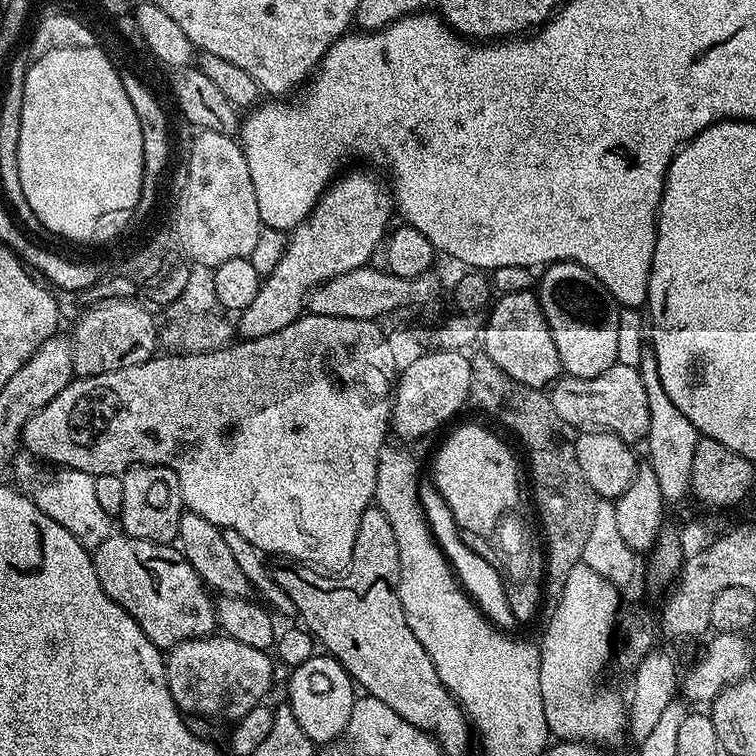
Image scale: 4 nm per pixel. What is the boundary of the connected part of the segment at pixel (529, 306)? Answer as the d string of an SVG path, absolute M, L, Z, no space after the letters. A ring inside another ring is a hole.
M535 291L503 294L500 301L491 305L484 321L482 333L483 355L489 356L494 366L506 370L514 382L522 382L522 386L530 386L541 390L561 379L562 369L558 358L558 346L554 346L554 338L550 334L550 326L540 309L540 302Z

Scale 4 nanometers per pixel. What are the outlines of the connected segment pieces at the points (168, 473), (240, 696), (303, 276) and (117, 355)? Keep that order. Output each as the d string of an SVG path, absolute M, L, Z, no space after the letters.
M163 462L134 464L122 474L122 510L118 524L123 535L142 538L155 544L172 544L178 534L178 522L185 511L178 474Z
M223 634L199 636L193 640L178 642L167 649L164 662L170 694L181 713L189 717L209 716L212 720L232 720L231 722L239 722L265 699L264 695L272 688L272 664L274 665L273 657L265 649L234 642L234 638Z
M347 172L329 184L328 189L320 195L320 201L313 206L310 215L298 227L291 229L282 258L278 258L278 266L274 266L269 276L263 277L254 302L250 302L246 310L238 313L234 328L240 340L266 338L266 334L278 334L278 330L286 330L290 322L305 315L307 298L320 284L325 284L327 280L338 274L346 274L350 270L365 267L371 261L368 259L375 254L376 247L378 252L389 227L388 219L394 216L393 197L389 189L385 185L384 189L370 173Z
M115 299L111 302L97 303L87 309L85 316L76 324L76 329L70 332L72 342L72 371L77 377L110 374L114 370L122 370L126 366L138 366L151 360L158 352L158 323L147 312L149 309L143 303L135 304L135 299Z

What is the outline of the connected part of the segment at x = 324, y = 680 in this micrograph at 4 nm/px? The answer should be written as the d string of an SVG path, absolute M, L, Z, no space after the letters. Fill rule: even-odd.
M317 654L311 656L306 662L302 662L302 666L291 669L289 676L292 677L288 680L286 707L288 711L294 714L294 718L298 718L298 726L302 726L302 730L306 730L306 738L310 738L313 745L316 746L328 744L331 740L338 739L339 736L341 739L347 733L350 714L358 702L357 689L354 687L354 681L348 675L348 671L333 656Z

